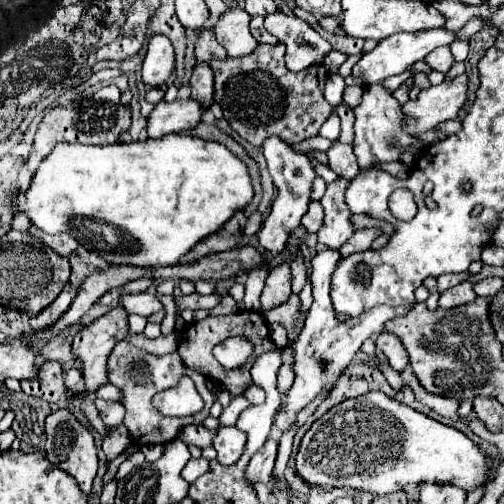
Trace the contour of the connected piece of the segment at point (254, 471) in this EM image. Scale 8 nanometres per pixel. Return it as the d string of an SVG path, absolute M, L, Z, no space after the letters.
M268 438L264 448L258 450L250 462L248 462L248 470L246 470L246 482L250 486L254 486L256 482L262 484L270 484L272 480L272 468L274 468L274 460L276 460L276 448L278 448L278 440L276 438Z

